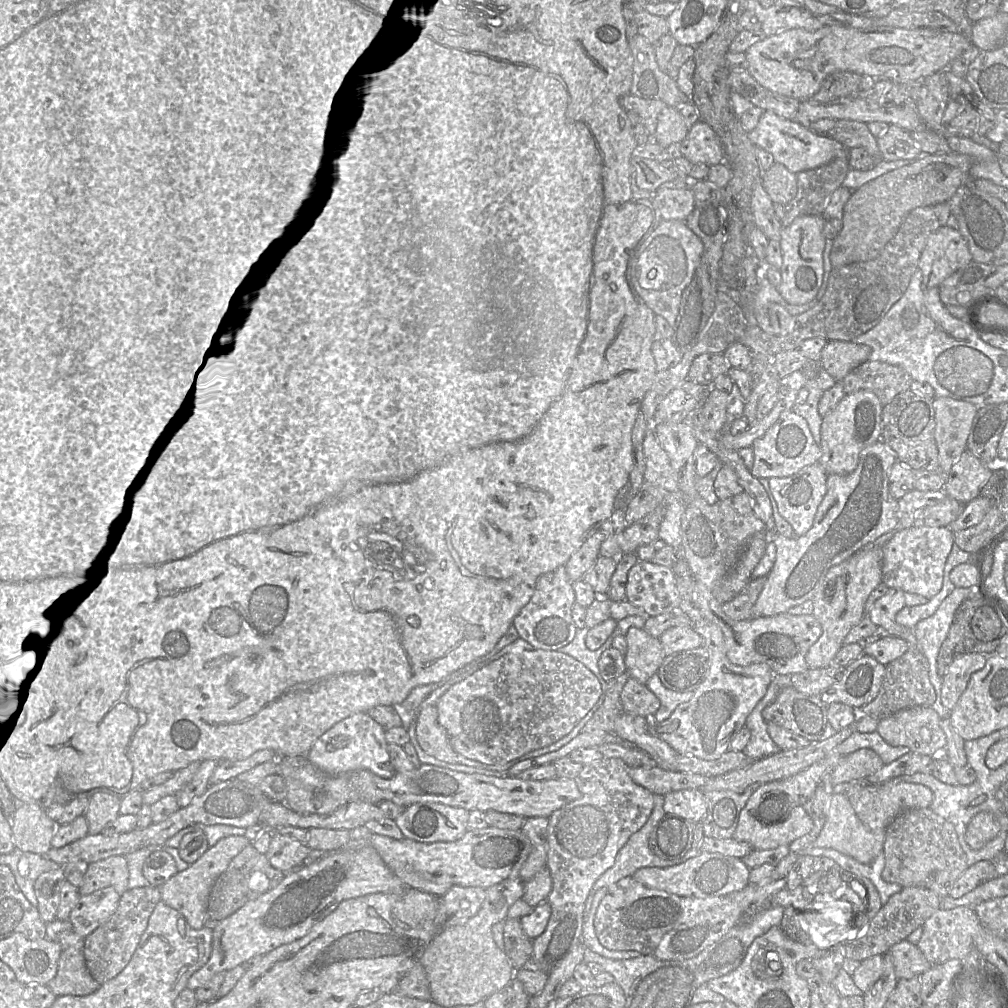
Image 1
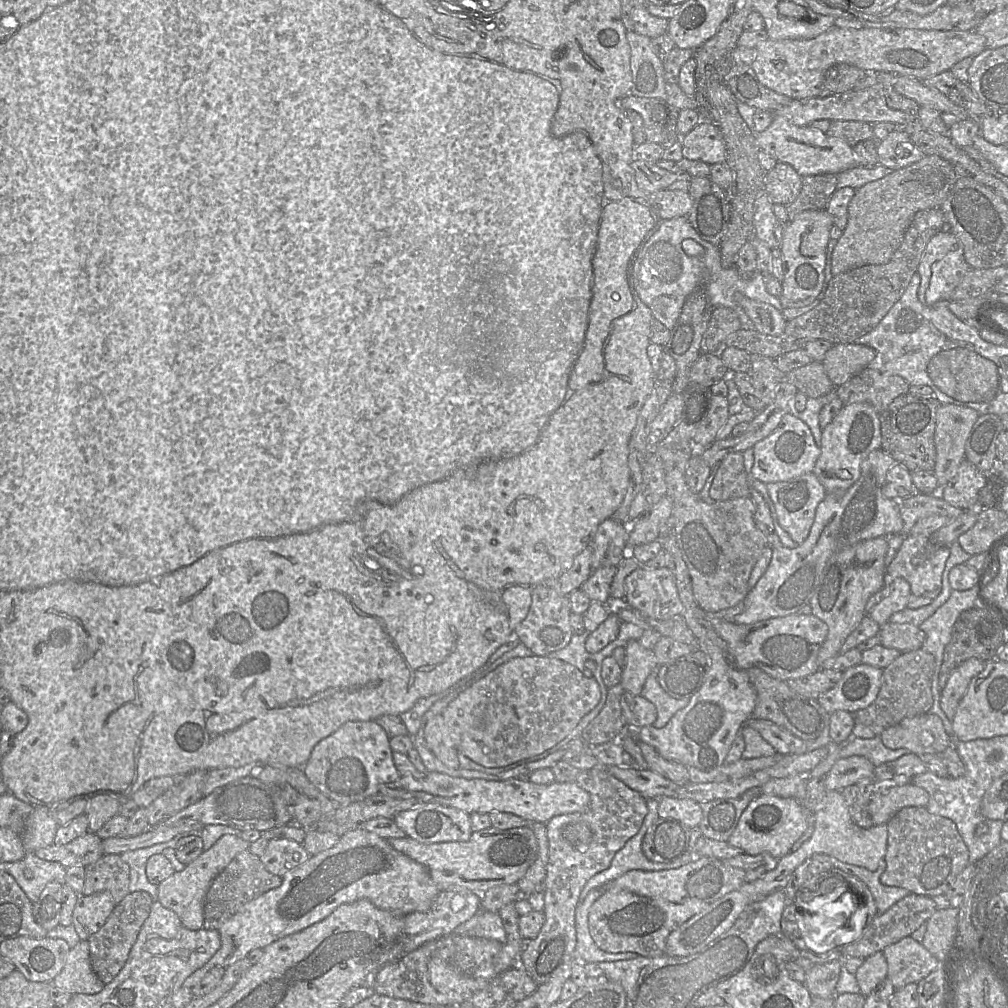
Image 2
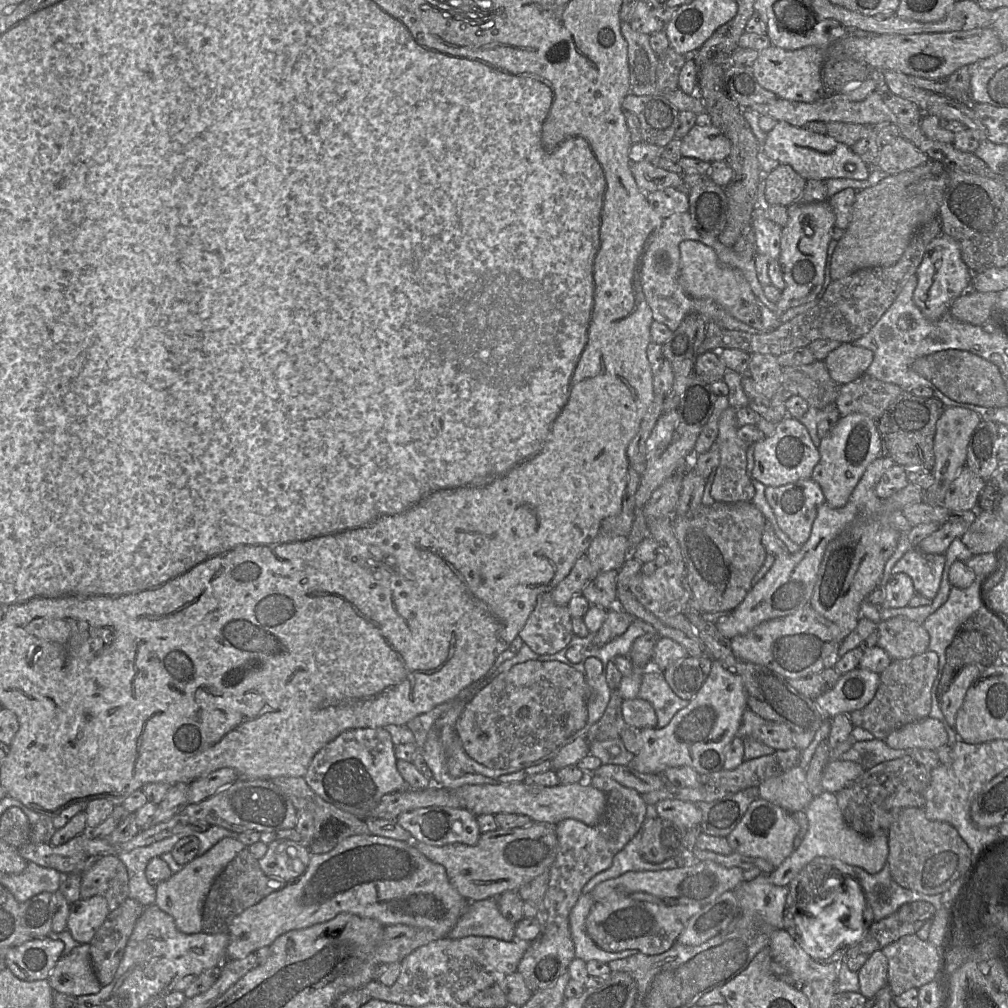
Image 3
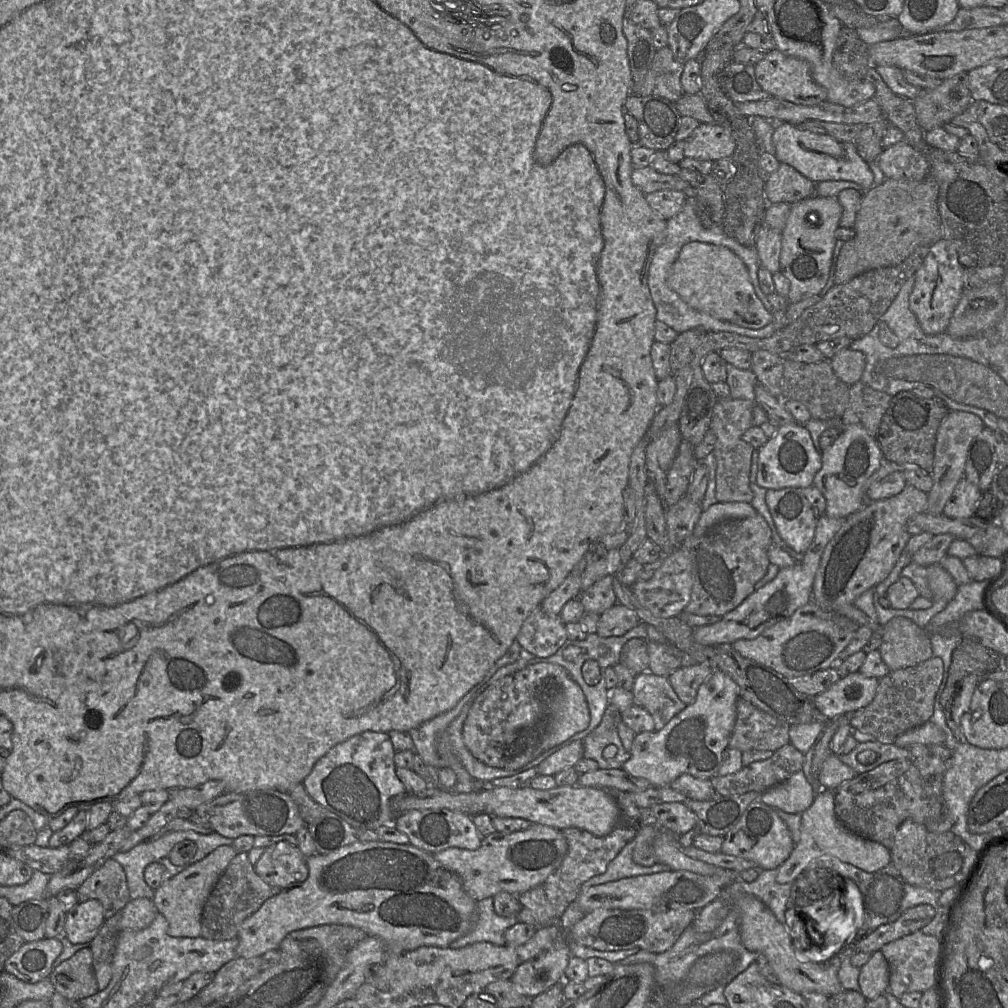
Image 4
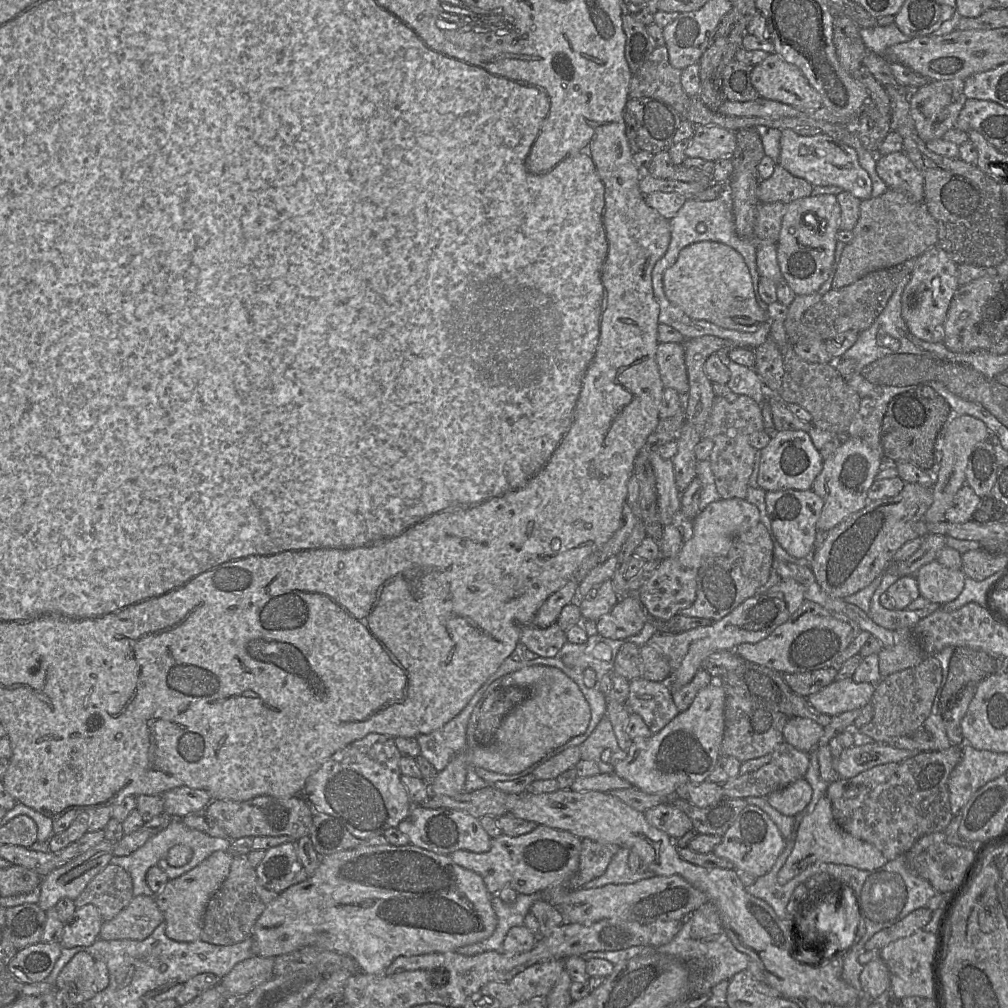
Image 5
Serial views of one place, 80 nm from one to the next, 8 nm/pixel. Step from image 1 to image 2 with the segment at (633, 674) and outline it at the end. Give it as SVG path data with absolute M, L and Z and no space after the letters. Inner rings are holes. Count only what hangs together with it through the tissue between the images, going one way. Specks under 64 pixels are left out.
M638 640L628 641L625 648L626 662L620 684L625 692L640 695L647 677L657 670L659 664L655 652L644 648Z

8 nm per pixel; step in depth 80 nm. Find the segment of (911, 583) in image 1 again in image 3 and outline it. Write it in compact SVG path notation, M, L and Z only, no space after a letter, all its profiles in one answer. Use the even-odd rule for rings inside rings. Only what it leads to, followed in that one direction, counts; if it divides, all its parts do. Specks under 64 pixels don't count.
M912 547L894 565L891 575L908 575L915 593L933 600L940 588L945 562L945 554L928 554Z

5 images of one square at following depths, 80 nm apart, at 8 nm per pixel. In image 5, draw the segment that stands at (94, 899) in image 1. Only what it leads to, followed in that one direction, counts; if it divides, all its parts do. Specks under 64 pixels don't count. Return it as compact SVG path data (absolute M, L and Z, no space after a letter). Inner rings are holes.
M87 904L76 908L63 927L60 946L74 948L92 945L99 938L102 924L103 920L96 906Z

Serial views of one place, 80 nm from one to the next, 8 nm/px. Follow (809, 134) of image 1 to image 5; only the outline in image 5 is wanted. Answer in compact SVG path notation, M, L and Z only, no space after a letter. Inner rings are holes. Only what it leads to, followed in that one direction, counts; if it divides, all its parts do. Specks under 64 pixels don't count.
M792 129L781 130L778 165L813 186L838 186L861 201L872 194L872 180L860 165L856 150L827 134L802 136Z

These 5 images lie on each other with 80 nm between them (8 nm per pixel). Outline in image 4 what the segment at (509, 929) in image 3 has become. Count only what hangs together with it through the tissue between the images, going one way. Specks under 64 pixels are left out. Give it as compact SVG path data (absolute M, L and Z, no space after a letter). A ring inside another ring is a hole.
M493 897L477 902L477 916L473 928L453 941L449 947L462 948L476 942L489 942L497 946L506 945L505 932L518 922L518 915L499 916L494 909Z

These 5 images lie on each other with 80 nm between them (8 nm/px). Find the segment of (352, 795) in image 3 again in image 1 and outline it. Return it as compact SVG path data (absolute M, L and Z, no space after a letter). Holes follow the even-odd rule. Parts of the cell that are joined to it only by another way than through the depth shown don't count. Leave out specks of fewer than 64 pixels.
M355 713L333 725L313 744L307 754L311 764L322 772L337 776L357 770L369 770L382 778L392 777L396 770L387 750L385 730L367 713Z

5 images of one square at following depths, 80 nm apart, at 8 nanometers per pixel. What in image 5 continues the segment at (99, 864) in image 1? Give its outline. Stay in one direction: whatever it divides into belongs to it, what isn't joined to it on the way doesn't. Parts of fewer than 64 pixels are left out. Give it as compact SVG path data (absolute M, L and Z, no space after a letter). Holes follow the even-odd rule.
M109 863L100 871L74 900L77 908L92 904L97 907L103 922L112 920L133 899L133 882L130 874L121 866Z

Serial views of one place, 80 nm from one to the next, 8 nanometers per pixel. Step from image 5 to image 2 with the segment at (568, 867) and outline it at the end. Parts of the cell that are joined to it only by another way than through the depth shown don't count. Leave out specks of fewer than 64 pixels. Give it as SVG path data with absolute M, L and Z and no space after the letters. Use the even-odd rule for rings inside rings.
M493 826L472 832L468 841L420 843L408 836L387 839L397 851L424 865L440 891L467 889L480 894L500 886L515 884L536 859L538 844L530 827L498 829Z

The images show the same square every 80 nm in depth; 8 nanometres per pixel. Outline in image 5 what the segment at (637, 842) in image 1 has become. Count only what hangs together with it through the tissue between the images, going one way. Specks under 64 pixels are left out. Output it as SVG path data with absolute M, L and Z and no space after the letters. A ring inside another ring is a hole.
M620 848L612 857L605 873L585 883L582 888L599 888L607 884L631 884L655 876L650 870L642 873L632 871L628 864L629 853L629 849Z

